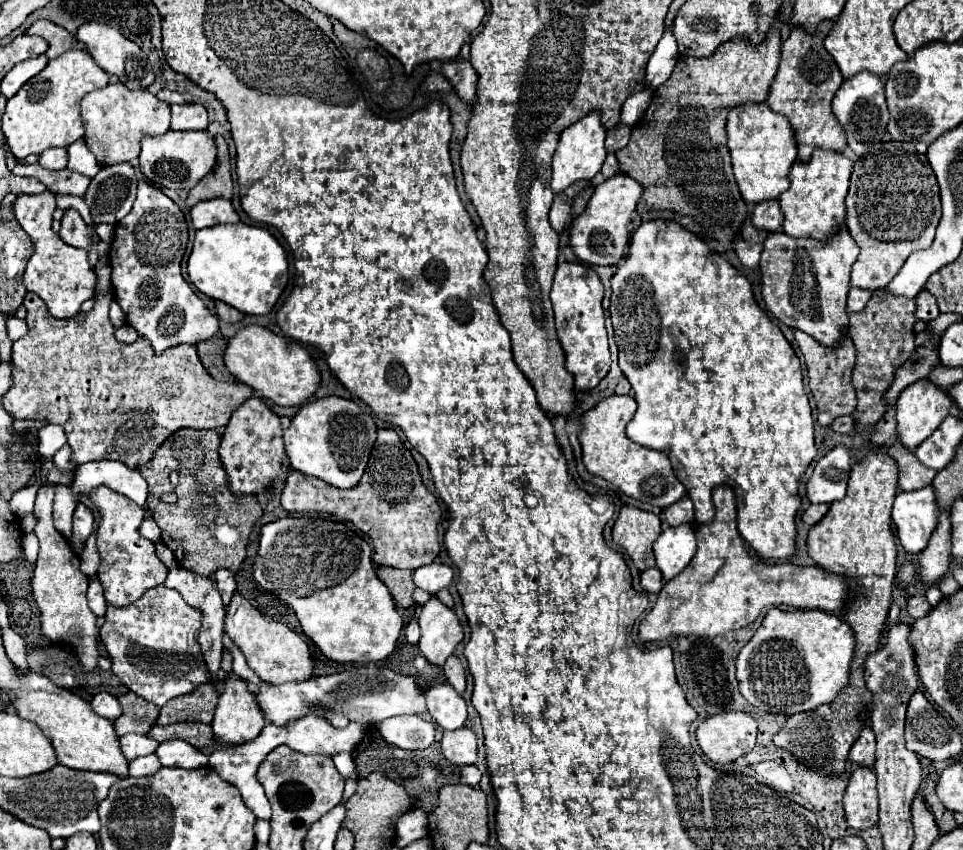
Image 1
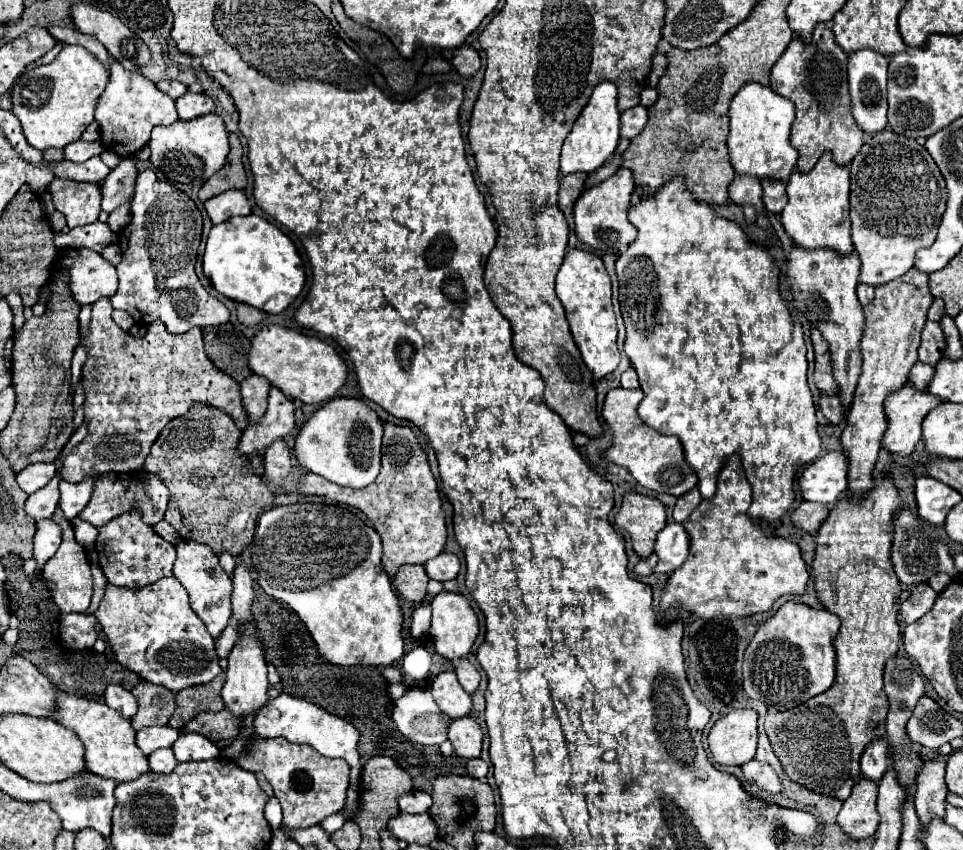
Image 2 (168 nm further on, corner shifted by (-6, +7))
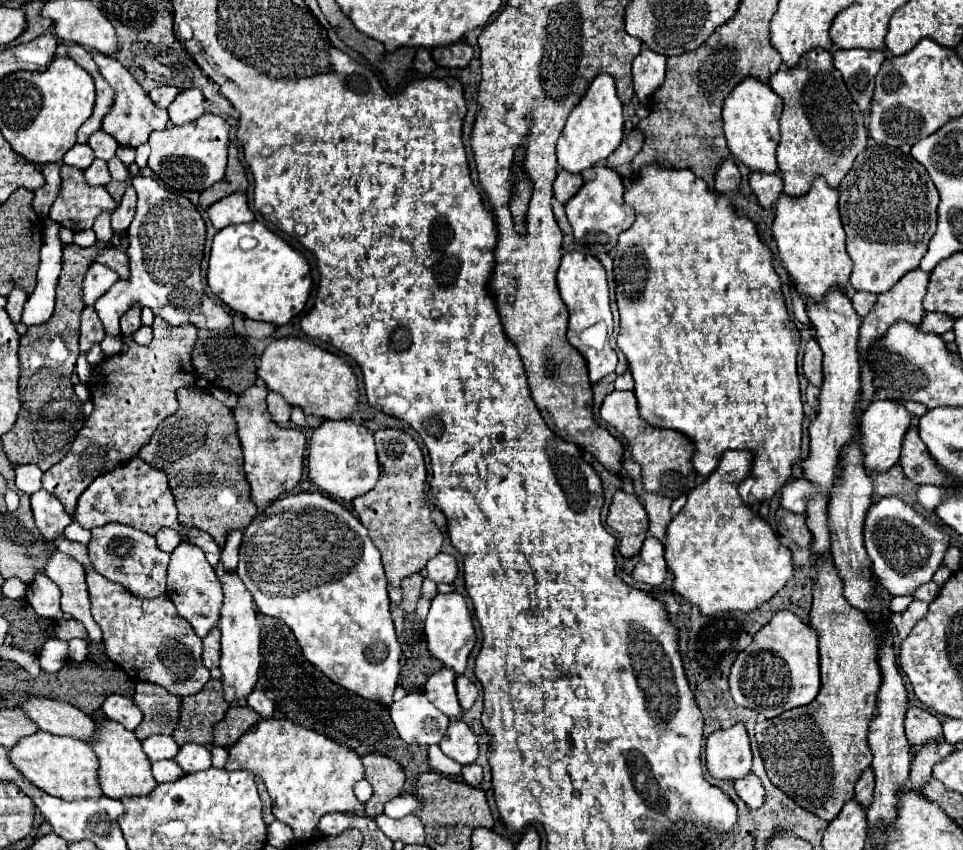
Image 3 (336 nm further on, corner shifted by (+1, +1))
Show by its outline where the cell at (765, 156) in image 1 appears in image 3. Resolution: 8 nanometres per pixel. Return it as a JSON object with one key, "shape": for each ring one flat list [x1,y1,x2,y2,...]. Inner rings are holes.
{"shape":[[745,78,735,90,725,98,723,106,723,132,727,138,727,148,731,150,733,158,745,164,751,172,777,172,777,158,775,150,779,144,779,118,783,112,783,100,755,78]]}

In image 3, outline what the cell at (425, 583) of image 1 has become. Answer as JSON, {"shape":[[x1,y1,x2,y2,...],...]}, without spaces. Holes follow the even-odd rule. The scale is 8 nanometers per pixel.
{"shape":[[449,554,433,556,427,562,427,566,425,566,425,576,429,580,433,580,435,584,441,584,441,582,451,584,455,580,455,576,457,576,457,562,455,562,455,558,449,556]]}

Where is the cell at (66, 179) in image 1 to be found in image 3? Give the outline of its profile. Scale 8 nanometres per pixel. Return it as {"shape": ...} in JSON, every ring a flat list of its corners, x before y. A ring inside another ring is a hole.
{"shape":[[95,160,85,172,85,182,89,186,105,186,111,182,111,176,109,176,109,170,107,170,107,162,105,160]]}

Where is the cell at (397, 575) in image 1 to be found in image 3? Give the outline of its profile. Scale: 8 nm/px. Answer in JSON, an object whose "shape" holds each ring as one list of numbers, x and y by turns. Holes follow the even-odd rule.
{"shape":[[411,574,401,582,401,590,403,590,403,600,401,600,401,610,405,612,413,612,417,606,417,600,421,598,421,574]]}

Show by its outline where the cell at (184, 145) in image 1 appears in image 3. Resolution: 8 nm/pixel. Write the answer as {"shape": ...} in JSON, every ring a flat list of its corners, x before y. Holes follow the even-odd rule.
{"shape":[[203,114,201,118,183,124,183,126,171,126,161,132,153,132,149,136,149,168,173,190,193,190,193,192,203,192,205,188,213,186,225,176,225,166,227,166,227,146,229,146,229,124,215,114]]}

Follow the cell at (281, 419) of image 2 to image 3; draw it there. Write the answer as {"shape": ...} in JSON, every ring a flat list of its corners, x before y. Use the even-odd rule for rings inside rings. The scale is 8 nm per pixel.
{"shape":[[275,392,267,394,267,410,273,418,273,422,277,422,279,426,289,426,289,414,291,414,291,406]]}

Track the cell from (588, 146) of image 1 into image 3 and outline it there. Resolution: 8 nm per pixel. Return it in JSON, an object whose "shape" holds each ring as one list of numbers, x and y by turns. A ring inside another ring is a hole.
{"shape":[[599,74,589,86,587,94,573,108,567,118,565,130,557,142,557,162,561,170,567,172,583,172,585,168,603,162,609,154,617,150,623,138,623,104,617,98,615,82,609,74]]}

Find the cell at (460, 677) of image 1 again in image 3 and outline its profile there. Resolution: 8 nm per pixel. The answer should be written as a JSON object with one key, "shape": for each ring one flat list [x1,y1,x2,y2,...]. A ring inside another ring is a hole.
{"shape":[[457,676,455,686,457,686,461,708,469,710,473,706,473,702,477,700,477,688,475,688,475,684,467,676]]}

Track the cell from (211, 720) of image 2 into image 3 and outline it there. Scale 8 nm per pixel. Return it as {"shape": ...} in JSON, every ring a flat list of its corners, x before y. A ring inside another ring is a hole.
{"shape":[[231,706,223,720,213,726,213,742,211,746,233,746,253,724,257,724,259,716,247,706]]}

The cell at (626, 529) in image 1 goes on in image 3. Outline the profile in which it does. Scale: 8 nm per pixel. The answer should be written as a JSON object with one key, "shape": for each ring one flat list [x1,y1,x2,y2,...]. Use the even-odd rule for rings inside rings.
{"shape":[[619,490,613,496,613,504,609,508,607,526,619,538,619,552,625,558,639,554,643,540,649,530,649,514,635,494,625,494]]}

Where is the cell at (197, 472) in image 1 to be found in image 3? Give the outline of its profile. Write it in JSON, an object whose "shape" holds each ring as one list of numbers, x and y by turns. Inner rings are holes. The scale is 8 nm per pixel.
{"shape":[[181,388,177,392,179,410,165,418,153,432,139,458,163,470,175,496,181,526,207,532,219,548,225,546,229,530,245,530,257,514,251,500,251,486,243,472,243,454,231,408,205,394,205,390]]}

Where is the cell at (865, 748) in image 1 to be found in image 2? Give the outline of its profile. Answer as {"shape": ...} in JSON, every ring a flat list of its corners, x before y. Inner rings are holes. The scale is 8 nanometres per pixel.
{"shape":[[878,740,878,742,870,744,864,750,860,764,862,764,862,776,868,778,868,780,872,780,872,782,878,782,884,776,888,764,890,764,886,740]]}

